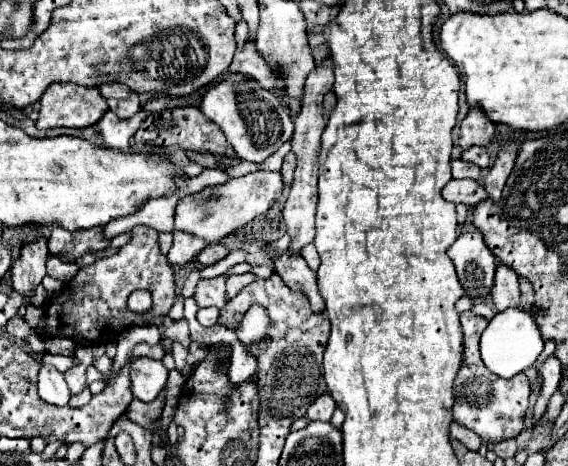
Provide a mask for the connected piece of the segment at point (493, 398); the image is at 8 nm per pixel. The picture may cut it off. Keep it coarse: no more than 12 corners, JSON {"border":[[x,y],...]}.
{"border":[[463,312],[455,422],[483,442],[523,430],[529,380],[503,380],[479,354],[483,316]]}

